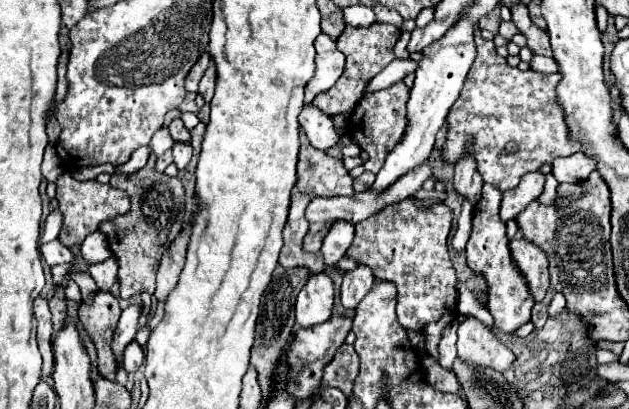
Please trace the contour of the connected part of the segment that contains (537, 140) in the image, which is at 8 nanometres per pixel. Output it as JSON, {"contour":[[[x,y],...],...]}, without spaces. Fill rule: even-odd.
{"contour":[[[477,29],[475,45],[477,45],[475,63],[471,65],[467,79],[465,79],[465,87],[463,87],[457,103],[451,107],[451,113],[447,117],[449,135],[447,135],[447,143],[443,149],[443,159],[447,163],[455,163],[465,153],[465,143],[475,137],[473,145],[475,145],[475,159],[477,159],[479,175],[483,177],[485,183],[491,183],[501,191],[507,191],[507,189],[517,187],[519,179],[525,173],[539,171],[541,165],[553,163],[553,159],[557,159],[557,157],[567,157],[567,155],[573,155],[573,153],[583,149],[579,145],[579,141],[573,141],[569,137],[565,113],[563,113],[563,107],[561,107],[557,93],[555,93],[557,83],[561,81],[561,73],[545,75],[545,73],[537,73],[531,69],[521,71],[521,69],[509,67],[507,61],[501,55],[497,55],[495,43],[485,41],[479,35],[479,29]]]}

